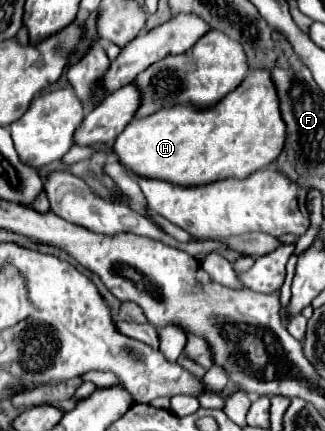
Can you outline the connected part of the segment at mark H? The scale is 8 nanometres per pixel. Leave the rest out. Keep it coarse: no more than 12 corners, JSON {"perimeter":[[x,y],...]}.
{"perimeter":[[272,74],[214,108],[174,104],[116,138],[180,186],[244,178],[286,140]]}

